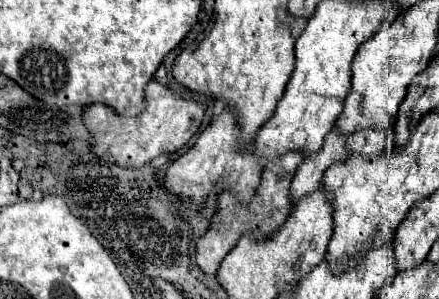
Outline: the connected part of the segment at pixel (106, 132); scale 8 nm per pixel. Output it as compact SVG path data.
M151 80L145 88L145 112L139 116L121 116L107 104L91 104L85 108L85 126L91 130L95 142L93 152L123 168L139 168L161 154L173 154L183 148L199 130L205 116L205 102L185 98L169 86Z

